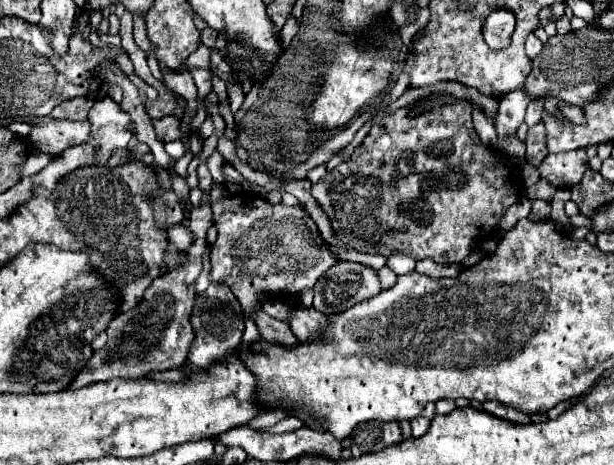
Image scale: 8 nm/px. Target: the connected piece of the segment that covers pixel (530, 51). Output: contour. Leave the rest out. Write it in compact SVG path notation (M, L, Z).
M531 32L529 36L527 36L527 40L525 40L525 50L527 50L527 56L529 58L535 58L539 52L541 52L541 40Z

